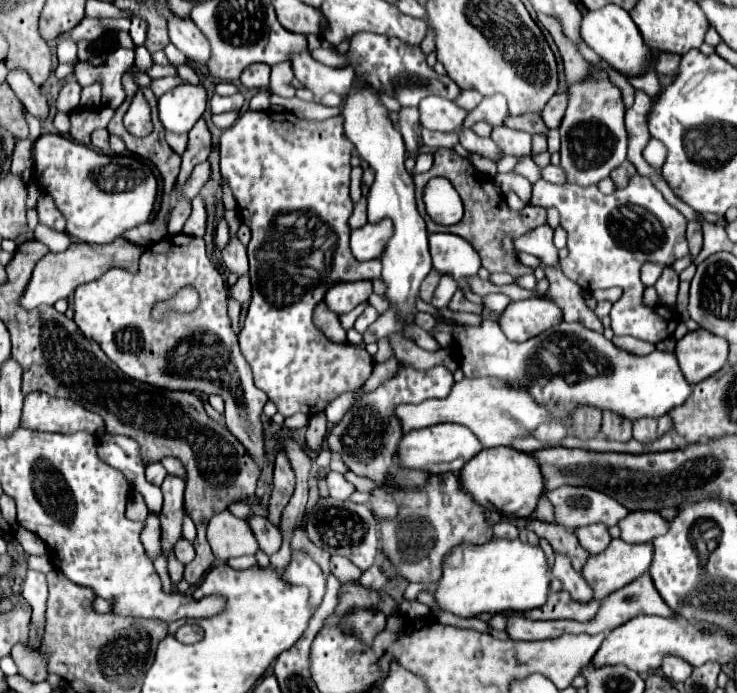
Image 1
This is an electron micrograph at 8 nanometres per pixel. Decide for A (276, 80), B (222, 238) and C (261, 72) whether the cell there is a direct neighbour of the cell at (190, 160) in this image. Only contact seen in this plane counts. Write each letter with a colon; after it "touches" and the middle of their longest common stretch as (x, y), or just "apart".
A: apart
B: apart
C: apart

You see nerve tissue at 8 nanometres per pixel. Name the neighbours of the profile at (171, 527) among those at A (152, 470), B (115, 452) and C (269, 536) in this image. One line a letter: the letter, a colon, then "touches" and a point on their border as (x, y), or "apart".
A: touches (163, 480)
B: touches (162, 500)
C: apart

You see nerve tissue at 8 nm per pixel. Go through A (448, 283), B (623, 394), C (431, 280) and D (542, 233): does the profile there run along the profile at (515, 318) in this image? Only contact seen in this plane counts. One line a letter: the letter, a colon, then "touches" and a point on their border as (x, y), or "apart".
A: apart
B: touches (526, 339)
C: apart
D: apart

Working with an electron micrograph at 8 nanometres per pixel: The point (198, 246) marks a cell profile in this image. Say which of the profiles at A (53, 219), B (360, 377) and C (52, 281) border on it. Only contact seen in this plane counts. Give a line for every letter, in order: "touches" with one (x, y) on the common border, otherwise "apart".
A: apart
B: touches (251, 369)
C: touches (110, 269)

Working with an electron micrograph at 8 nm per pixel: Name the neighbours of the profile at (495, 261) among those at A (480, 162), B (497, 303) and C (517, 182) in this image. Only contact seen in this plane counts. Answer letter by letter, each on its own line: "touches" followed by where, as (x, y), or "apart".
A: touches (477, 169)
B: apart
C: touches (496, 189)

